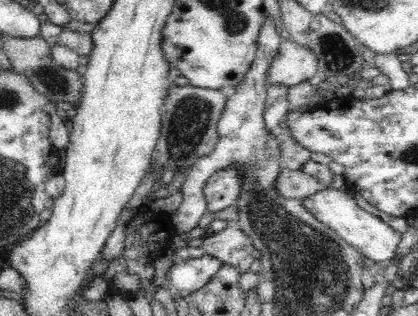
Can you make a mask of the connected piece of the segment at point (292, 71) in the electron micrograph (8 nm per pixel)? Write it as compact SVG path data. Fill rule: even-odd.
M282 39L278 54L268 68L268 87L282 84L290 88L310 80L317 74L317 70L318 63L312 50L290 39Z

